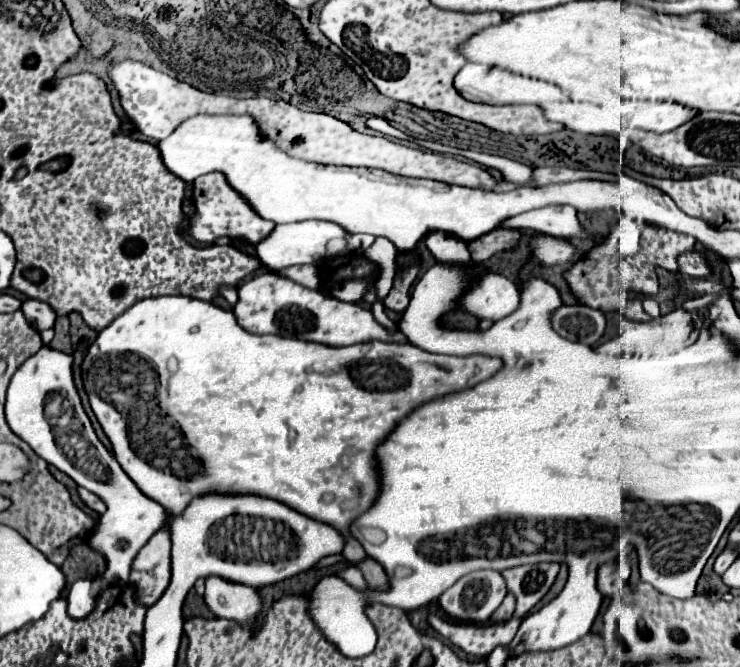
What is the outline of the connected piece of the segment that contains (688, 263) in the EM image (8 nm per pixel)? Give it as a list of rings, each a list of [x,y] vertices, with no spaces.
[[[698,250],[678,254],[676,262],[678,262],[678,272],[686,274],[690,278],[708,278],[712,274],[712,268],[710,268],[706,256]]]

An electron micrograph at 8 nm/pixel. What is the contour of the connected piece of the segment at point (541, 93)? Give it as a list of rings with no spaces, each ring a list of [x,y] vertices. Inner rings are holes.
[[[468,62],[454,78],[454,88],[472,102],[482,102],[482,104],[544,104],[544,102],[556,102],[556,100],[566,100],[566,92],[558,88],[556,84],[512,74],[504,68],[496,66],[484,66],[484,64],[474,64]]]

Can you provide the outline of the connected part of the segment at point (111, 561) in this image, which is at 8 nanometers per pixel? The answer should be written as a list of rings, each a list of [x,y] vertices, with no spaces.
[[[42,346],[12,376],[6,398],[6,422],[48,464],[66,472],[78,486],[98,494],[108,510],[100,516],[88,546],[104,556],[106,580],[126,584],[130,566],[150,536],[166,524],[164,508],[144,496],[126,476],[116,458],[98,440],[88,414],[82,408],[72,372],[72,354]]]

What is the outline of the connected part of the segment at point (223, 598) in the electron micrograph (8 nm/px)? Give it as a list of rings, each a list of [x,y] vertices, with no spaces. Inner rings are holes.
[[[218,576],[206,578],[204,602],[214,616],[234,620],[242,628],[254,622],[262,610],[262,596],[258,588],[240,586]]]

